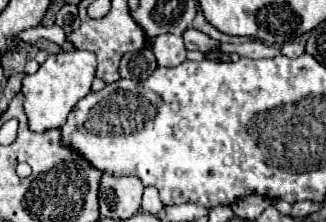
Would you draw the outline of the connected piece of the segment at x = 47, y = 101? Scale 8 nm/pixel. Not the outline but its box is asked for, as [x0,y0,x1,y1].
[21,50,97,132]

